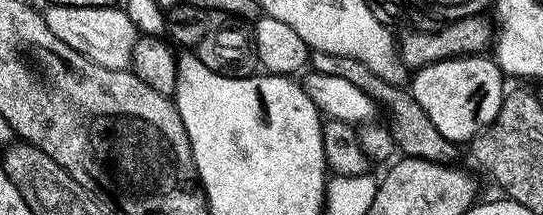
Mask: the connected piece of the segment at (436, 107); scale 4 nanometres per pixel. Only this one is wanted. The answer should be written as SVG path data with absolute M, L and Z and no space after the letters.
M485 53L464 55L418 67L412 72L411 90L415 101L419 101L419 109L431 117L431 125L435 125L435 129L439 129L447 141L458 145L468 144L483 128L491 125L499 113L507 84L496 58L489 56L488 59L487 56Z

